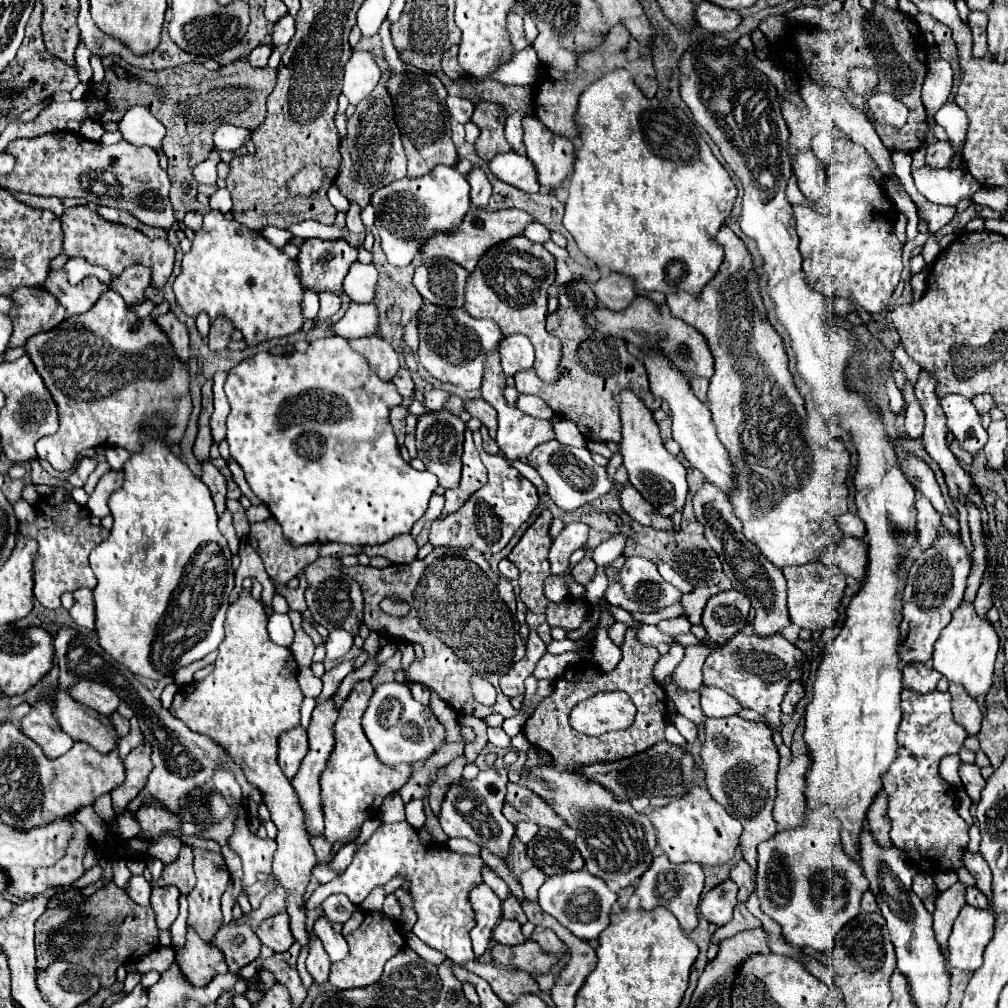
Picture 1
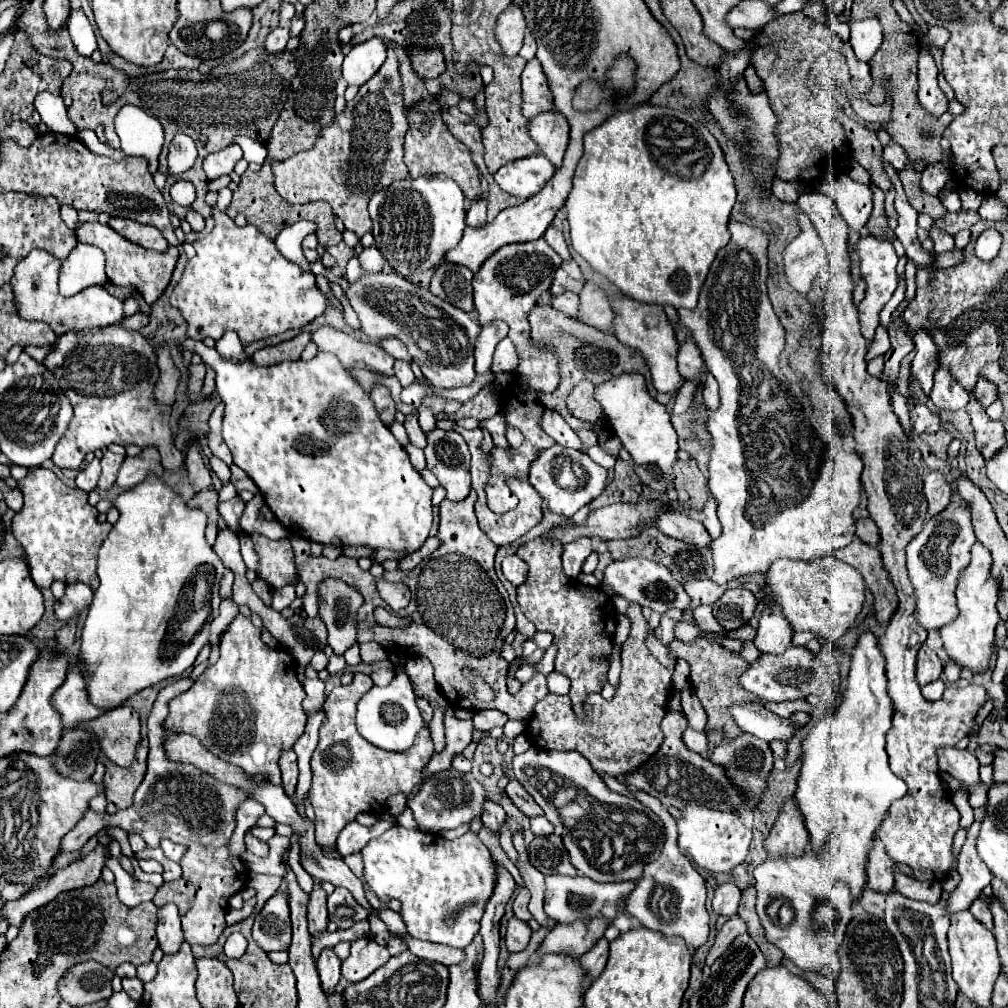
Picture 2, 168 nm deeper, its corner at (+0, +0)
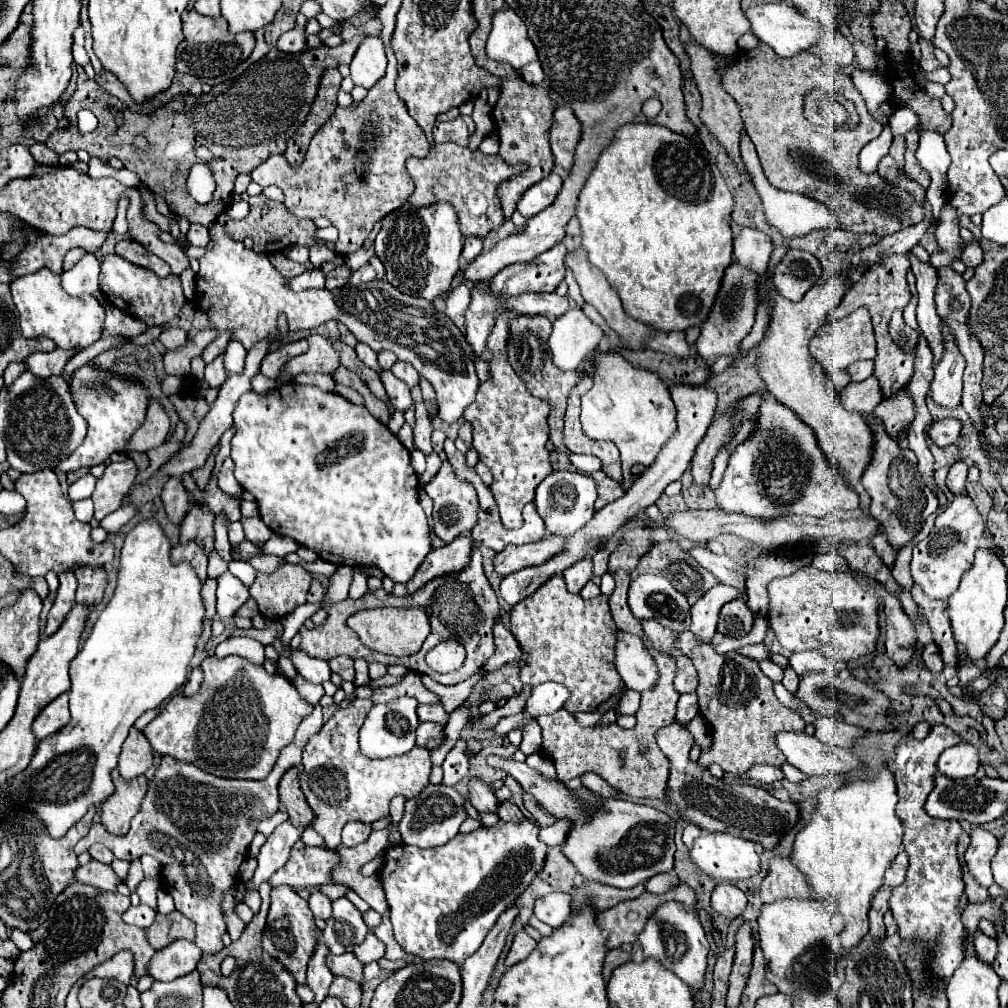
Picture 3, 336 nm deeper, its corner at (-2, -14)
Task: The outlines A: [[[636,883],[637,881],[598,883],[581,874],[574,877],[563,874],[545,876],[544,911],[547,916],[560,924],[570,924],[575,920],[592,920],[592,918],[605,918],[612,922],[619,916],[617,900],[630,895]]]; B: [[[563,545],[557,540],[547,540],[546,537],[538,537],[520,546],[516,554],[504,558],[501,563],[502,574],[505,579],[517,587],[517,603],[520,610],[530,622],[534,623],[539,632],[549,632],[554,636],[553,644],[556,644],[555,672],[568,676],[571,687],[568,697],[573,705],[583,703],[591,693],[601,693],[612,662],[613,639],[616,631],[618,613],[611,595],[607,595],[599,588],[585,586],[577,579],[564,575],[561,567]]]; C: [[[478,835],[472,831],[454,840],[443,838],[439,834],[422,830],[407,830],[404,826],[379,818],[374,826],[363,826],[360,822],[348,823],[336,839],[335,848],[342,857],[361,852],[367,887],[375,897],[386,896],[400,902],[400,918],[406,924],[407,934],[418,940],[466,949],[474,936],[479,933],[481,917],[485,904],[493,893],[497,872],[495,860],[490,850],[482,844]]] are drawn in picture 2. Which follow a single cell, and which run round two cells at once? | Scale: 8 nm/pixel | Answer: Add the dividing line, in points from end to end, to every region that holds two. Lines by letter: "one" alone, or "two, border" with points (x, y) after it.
A: one
B: two, border (515, 554), (528, 567), (525, 579), (517, 587)
C: two, border (394, 822), (377, 837), (373, 837), (361, 851)

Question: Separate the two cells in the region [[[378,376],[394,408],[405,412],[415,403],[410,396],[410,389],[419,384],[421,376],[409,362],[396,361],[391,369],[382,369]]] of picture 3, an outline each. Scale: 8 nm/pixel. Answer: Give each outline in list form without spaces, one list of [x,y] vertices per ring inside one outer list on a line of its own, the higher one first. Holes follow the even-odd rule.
[[[396,361],[396,364],[391,367],[391,372],[396,375],[396,378],[405,382],[408,389],[414,388],[418,385],[421,378],[414,366],[411,366],[409,362],[405,361]]]
[[[382,369],[378,372],[378,376],[388,394],[388,399],[391,400],[394,408],[399,412],[405,412],[415,403],[410,396],[410,389],[405,382],[396,378],[396,375],[391,372],[391,369]]]

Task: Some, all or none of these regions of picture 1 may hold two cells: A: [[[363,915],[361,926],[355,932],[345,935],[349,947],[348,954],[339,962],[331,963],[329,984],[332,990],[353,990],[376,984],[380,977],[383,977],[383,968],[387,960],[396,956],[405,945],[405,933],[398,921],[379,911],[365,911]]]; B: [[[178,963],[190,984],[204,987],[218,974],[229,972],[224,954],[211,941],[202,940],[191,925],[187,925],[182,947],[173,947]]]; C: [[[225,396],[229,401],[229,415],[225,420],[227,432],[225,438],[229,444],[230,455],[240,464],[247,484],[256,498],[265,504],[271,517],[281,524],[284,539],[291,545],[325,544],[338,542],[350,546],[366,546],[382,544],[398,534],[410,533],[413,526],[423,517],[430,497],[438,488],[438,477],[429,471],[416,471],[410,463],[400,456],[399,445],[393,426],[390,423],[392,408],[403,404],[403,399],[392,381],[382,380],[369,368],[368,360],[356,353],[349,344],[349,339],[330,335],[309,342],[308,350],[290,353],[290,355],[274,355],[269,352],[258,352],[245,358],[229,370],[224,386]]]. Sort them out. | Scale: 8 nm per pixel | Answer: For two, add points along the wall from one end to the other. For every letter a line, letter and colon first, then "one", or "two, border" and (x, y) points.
A: one
B: one
C: one

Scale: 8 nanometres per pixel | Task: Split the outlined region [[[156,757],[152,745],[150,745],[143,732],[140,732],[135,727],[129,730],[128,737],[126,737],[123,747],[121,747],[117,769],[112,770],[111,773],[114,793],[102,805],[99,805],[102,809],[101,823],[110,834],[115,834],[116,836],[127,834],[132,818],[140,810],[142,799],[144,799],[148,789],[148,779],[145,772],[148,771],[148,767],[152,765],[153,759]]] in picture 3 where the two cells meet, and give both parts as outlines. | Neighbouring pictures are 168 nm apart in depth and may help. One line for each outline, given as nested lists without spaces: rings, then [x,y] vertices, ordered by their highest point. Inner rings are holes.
[[[133,727],[121,747],[117,769],[122,778],[130,780],[138,775],[145,775],[156,757],[152,745],[143,732]]]
[[[118,769],[112,770],[114,793],[99,805],[102,809],[101,823],[110,834],[121,836],[127,834],[132,818],[140,810],[142,799],[148,789],[146,775],[125,780],[120,776]]]

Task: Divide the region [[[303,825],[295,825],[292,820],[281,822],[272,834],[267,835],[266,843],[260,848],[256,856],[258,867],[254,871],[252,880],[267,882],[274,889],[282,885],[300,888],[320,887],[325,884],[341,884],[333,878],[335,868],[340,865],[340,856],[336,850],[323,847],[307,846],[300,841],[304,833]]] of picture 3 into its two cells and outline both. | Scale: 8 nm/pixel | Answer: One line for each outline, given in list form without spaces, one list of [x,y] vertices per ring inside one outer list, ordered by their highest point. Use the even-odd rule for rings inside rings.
[[[292,820],[281,822],[272,834],[267,835],[266,843],[256,856],[258,867],[252,880],[267,882],[270,876],[288,861],[290,849],[300,841],[304,833],[303,825],[295,825]]]
[[[299,841],[290,849],[288,861],[270,876],[267,883],[272,889],[286,885],[295,890],[341,884],[333,878],[339,865],[340,856],[336,850],[307,846]]]

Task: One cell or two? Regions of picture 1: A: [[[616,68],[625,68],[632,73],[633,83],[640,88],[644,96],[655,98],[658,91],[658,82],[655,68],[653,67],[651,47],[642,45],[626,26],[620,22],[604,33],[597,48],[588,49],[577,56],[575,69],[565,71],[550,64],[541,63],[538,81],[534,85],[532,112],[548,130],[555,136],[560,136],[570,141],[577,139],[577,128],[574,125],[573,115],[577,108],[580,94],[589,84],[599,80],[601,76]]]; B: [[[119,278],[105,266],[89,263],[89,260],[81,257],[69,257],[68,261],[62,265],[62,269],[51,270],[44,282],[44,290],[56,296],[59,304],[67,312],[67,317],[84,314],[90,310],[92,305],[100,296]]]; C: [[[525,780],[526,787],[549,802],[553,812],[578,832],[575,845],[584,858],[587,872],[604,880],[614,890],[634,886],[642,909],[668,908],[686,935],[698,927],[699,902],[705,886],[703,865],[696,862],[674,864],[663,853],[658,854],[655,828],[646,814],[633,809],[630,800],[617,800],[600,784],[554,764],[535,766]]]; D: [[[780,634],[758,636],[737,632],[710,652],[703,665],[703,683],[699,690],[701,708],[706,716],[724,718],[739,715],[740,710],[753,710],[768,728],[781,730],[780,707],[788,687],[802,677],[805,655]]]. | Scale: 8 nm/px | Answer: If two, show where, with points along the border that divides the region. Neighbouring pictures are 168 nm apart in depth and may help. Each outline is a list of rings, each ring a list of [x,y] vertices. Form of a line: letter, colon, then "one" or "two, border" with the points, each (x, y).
A: one
B: two, border (60, 270), (71, 284), (77, 284), (84, 277), (94, 276), (107, 287)
C: two, border (657, 854), (651, 859), (649, 866), (639, 876), (635, 885)
D: two, border (702, 683), (729, 693), (742, 709)

